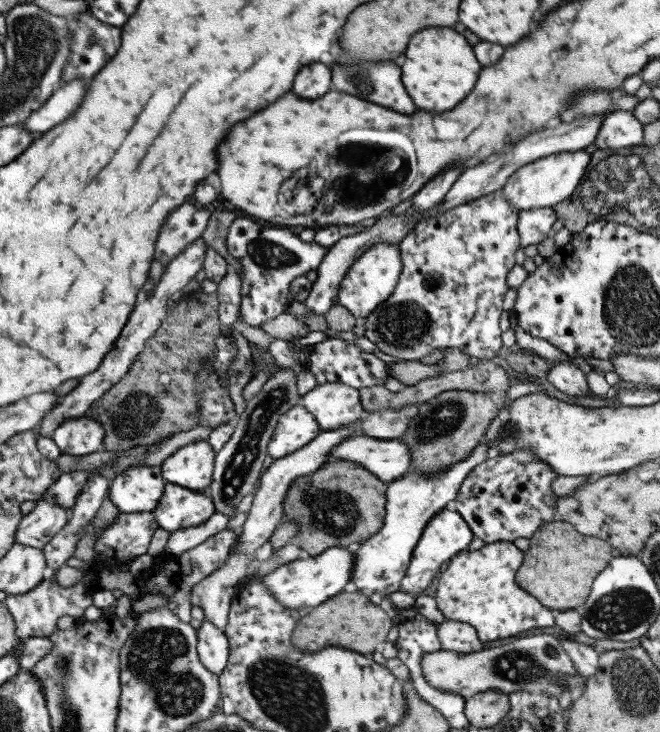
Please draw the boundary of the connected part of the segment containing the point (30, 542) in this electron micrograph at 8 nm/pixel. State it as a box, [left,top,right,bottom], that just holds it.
[15,498,70,549]

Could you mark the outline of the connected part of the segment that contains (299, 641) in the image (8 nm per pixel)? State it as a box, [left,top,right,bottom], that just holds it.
[293,590,394,656]

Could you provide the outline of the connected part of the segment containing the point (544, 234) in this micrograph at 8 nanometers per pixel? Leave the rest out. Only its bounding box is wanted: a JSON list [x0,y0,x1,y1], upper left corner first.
[517,207,557,246]

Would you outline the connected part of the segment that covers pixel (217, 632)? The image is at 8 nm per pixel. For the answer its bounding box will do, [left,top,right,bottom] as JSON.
[197,618,229,675]

